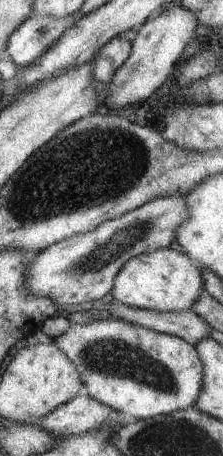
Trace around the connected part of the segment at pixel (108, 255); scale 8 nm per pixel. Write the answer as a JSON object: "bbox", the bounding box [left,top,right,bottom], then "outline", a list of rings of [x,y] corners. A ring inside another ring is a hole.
{"bbox":[23,195,188,307],"outline":[[[184,195],[153,199],[119,218],[103,222],[87,234],[74,234],[35,253],[35,258],[27,262],[23,286],[31,296],[46,296],[59,307],[99,300],[111,292],[116,274],[128,260],[148,251],[175,246],[175,232],[188,218]]]}

